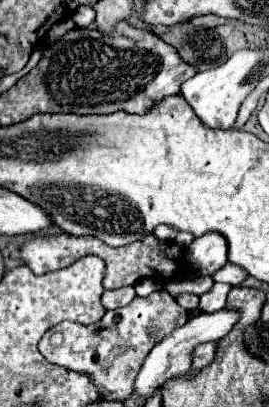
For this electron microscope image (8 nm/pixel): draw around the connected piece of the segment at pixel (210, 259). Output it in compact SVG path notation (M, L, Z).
M206 233L196 237L188 247L188 263L196 277L214 275L226 265L226 239L218 233Z

